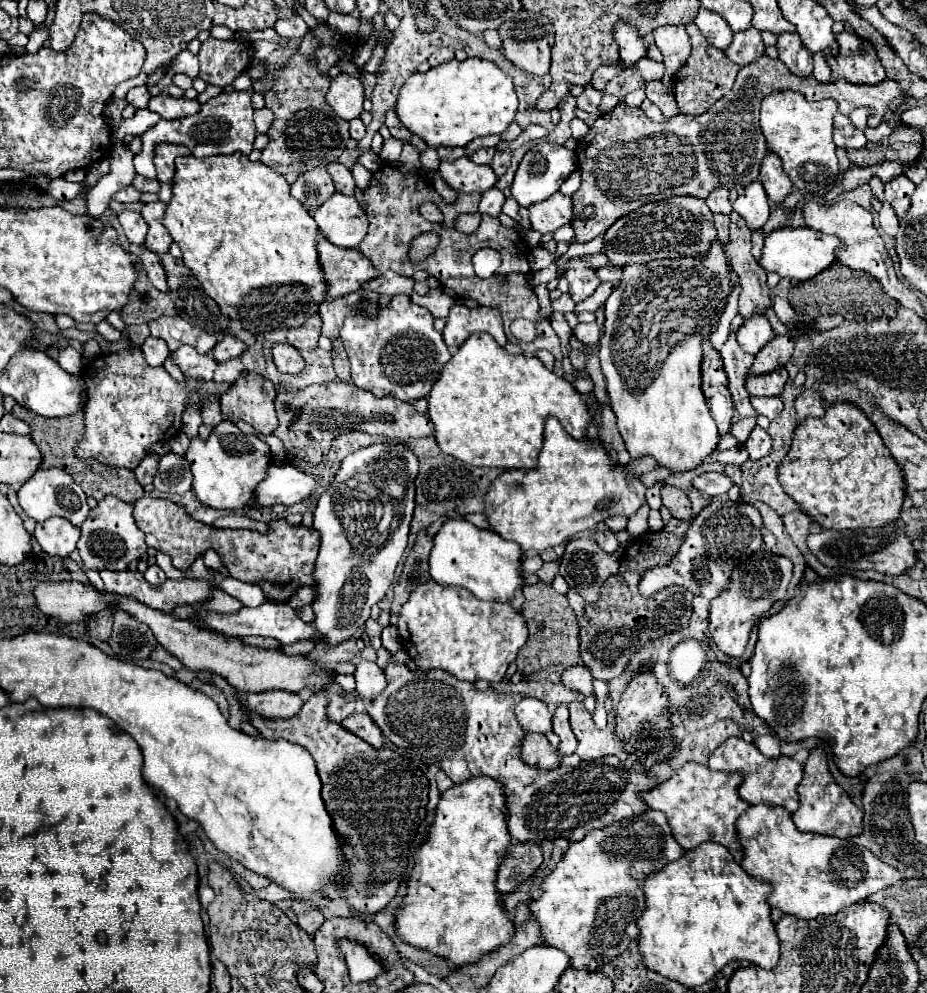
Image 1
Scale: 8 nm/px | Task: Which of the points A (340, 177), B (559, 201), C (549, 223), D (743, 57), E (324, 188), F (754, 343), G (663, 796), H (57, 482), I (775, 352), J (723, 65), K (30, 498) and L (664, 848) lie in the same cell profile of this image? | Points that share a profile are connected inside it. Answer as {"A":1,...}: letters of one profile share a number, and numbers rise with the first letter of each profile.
{"A":1,"B":2,"C":2,"D":3,"E":4,"F":5,"G":6,"H":7,"I":8,"J":9,"K":7,"L":10}

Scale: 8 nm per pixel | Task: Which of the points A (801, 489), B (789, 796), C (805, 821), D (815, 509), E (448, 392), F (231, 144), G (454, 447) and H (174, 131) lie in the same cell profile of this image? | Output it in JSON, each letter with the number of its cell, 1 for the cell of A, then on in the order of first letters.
{"A":1,"B":2,"C":3,"D":1,"E":4,"F":5,"G":4,"H":5}

